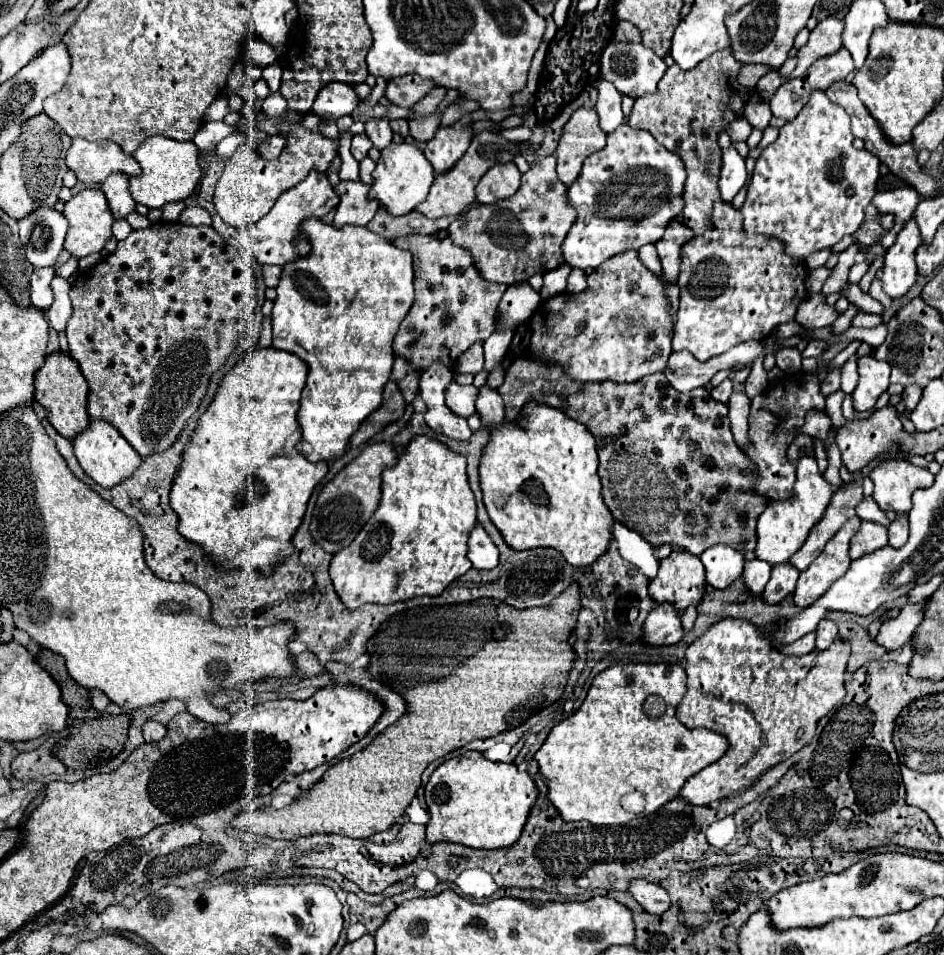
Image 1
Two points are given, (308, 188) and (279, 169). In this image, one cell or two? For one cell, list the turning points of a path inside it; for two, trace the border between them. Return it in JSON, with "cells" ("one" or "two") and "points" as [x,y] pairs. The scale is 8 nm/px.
{"cells":"two","points":[[248,228],[271,211],[275,201],[277,201],[283,191],[287,191],[287,189],[300,183],[304,176],[307,176],[312,170],[327,173]]}

